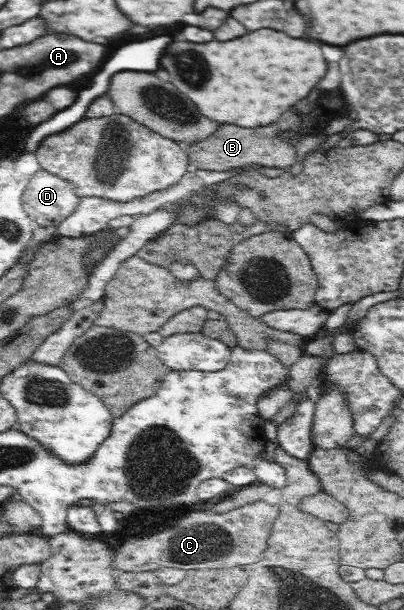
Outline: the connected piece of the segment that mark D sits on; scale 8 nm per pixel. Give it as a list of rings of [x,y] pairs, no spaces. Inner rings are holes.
[[[42,168],[32,175],[22,196],[24,209],[30,210],[35,226],[57,226],[79,200],[67,181]]]

